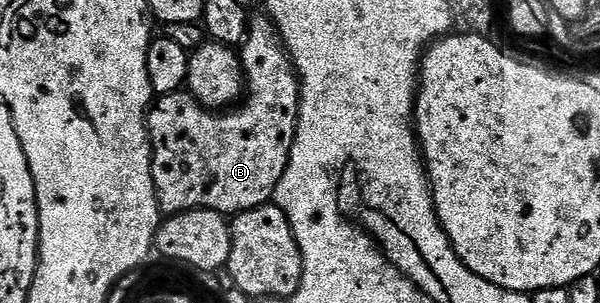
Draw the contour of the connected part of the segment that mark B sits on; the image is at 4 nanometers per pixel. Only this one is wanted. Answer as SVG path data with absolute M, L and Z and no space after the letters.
M261 16L251 20L250 34L240 46L242 67L248 78L244 90L246 98L241 104L229 111L206 109L188 91L159 96L151 104L148 128L152 146L152 179L154 190L158 192L158 208L163 214L207 209L223 215L237 215L267 204L274 196L276 183L280 183L290 162L290 152L298 130L302 82L294 70L294 62L286 51L281 33L269 16Z

